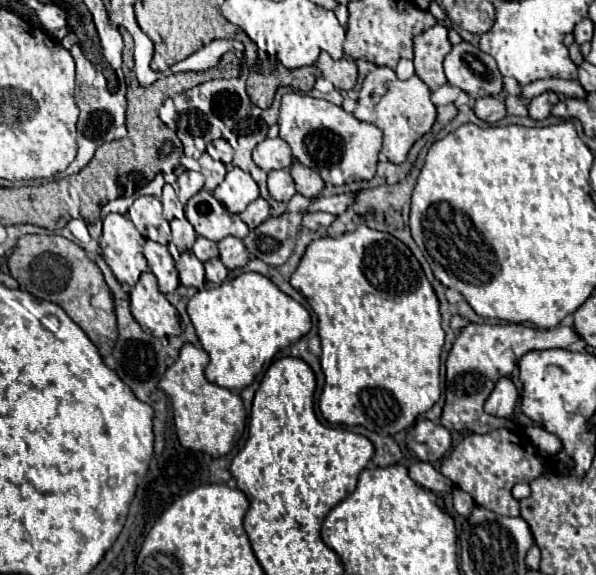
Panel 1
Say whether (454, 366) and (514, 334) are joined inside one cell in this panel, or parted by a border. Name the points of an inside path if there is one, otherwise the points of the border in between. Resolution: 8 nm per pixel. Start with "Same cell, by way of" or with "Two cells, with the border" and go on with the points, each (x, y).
Same cell, by way of (488, 340), (500, 330)

